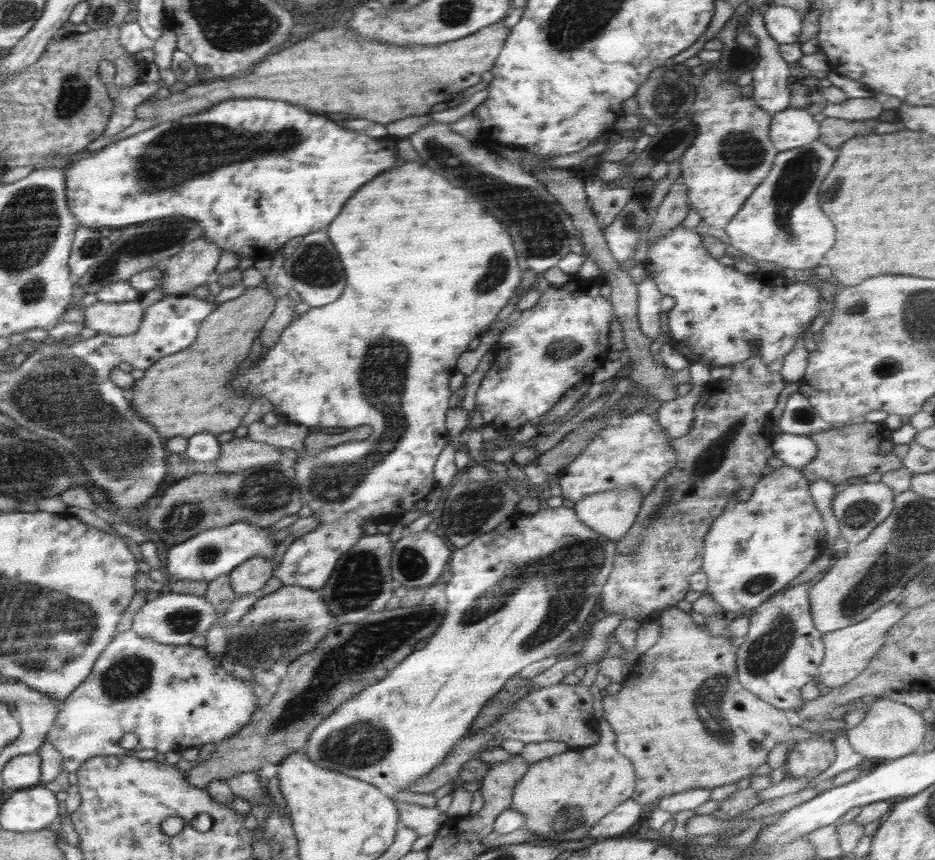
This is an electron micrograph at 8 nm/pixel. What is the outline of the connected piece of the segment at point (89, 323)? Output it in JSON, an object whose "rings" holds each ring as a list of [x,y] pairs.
{"rings":[[[138,300],[124,303],[104,303],[87,307],[82,306],[84,313],[84,327],[97,333],[113,336],[128,336],[136,333],[142,324],[144,308]]]}

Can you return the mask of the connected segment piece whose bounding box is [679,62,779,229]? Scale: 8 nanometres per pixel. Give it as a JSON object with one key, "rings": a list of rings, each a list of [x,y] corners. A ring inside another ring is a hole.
{"rings":[[[717,62],[704,72],[693,105],[689,108],[691,122],[697,133],[692,144],[682,153],[681,180],[687,186],[691,208],[695,208],[705,225],[723,229],[742,208],[754,189],[768,176],[775,156],[779,153],[769,132],[772,114],[760,108],[752,97],[741,97],[739,84],[729,83],[721,77]]]}

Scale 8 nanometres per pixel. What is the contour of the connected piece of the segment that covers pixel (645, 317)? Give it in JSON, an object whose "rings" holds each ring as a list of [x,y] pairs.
{"rings":[[[647,277],[644,283],[638,286],[638,322],[642,334],[646,334],[653,341],[662,334],[660,317],[662,298],[663,295],[658,290],[656,282],[650,278]]]}

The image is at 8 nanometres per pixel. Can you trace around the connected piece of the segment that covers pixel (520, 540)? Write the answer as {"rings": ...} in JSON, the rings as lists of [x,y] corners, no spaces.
{"rings":[[[564,507],[542,508],[532,514],[514,515],[506,526],[497,527],[487,534],[478,536],[470,544],[460,549],[453,550],[448,570],[452,571],[452,577],[445,583],[445,595],[447,596],[447,607],[442,624],[430,636],[427,644],[417,647],[406,658],[400,661],[387,675],[378,682],[353,696],[344,702],[330,715],[324,722],[321,722],[313,730],[313,734],[304,742],[303,749],[298,753],[306,754],[308,760],[324,770],[340,772],[344,776],[350,776],[357,780],[362,780],[371,786],[386,791],[397,791],[404,789],[418,779],[432,773],[432,769],[438,767],[446,756],[453,750],[458,741],[463,739],[469,732],[472,722],[482,707],[490,700],[503,686],[509,678],[527,667],[529,664],[544,660],[548,656],[554,656],[558,646],[566,642],[570,637],[578,636],[584,631],[586,618],[592,614],[592,609],[601,598],[602,587],[608,580],[613,567],[615,557],[615,544],[606,540],[599,532],[593,531],[587,524],[584,524],[576,514],[574,509]]]}

